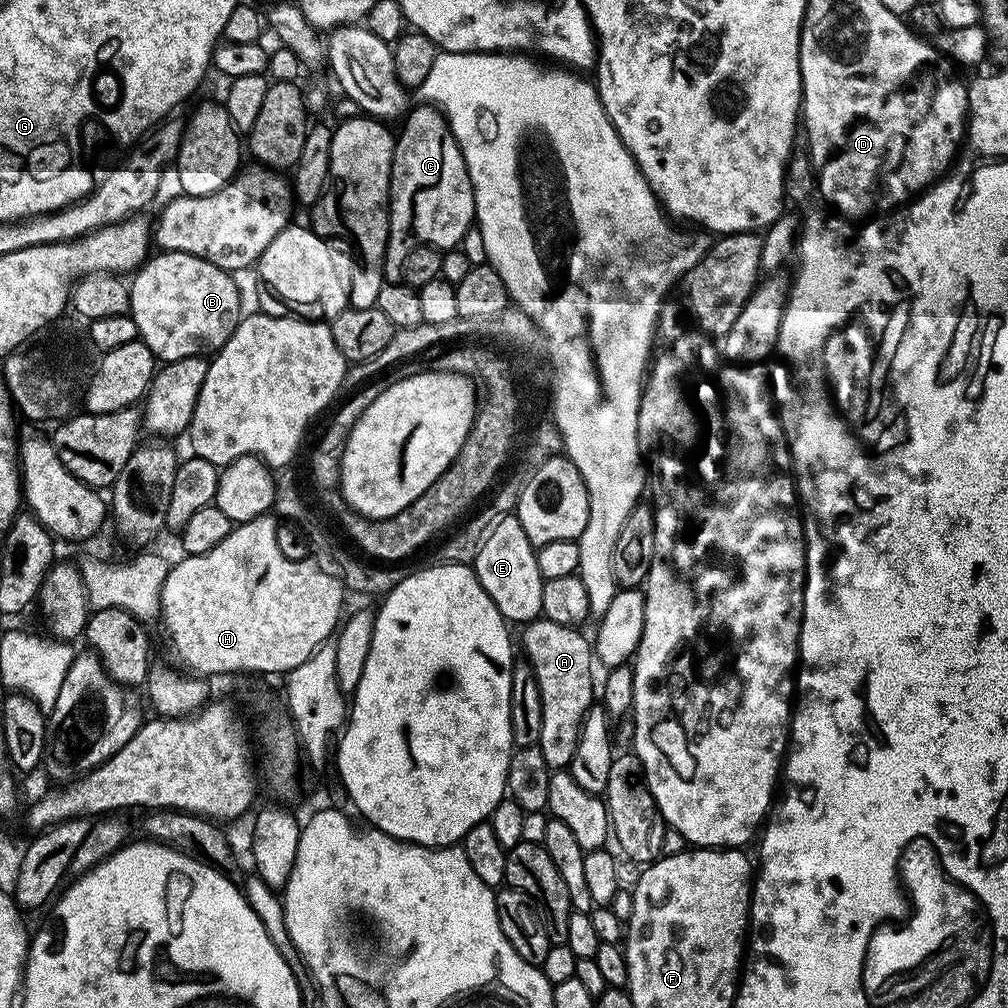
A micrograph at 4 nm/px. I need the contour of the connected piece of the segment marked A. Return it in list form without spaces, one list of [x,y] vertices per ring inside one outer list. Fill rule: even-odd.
[[[537,618],[525,623],[524,628],[524,652],[529,666],[534,670],[534,678],[538,686],[538,694],[542,698],[542,734],[539,747],[543,757],[552,770],[567,769],[568,764],[574,758],[574,746],[578,746],[578,734],[582,726],[582,718],[586,710],[594,703],[592,697],[592,664],[594,665],[594,648],[580,630],[570,626],[562,626],[558,622],[550,622],[543,618]]]

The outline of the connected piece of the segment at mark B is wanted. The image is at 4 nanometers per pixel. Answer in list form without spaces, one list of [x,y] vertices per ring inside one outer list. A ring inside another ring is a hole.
[[[163,250],[155,254],[135,269],[128,289],[130,315],[138,322],[139,340],[150,346],[160,362],[219,352],[242,319],[235,279],[194,254]]]

